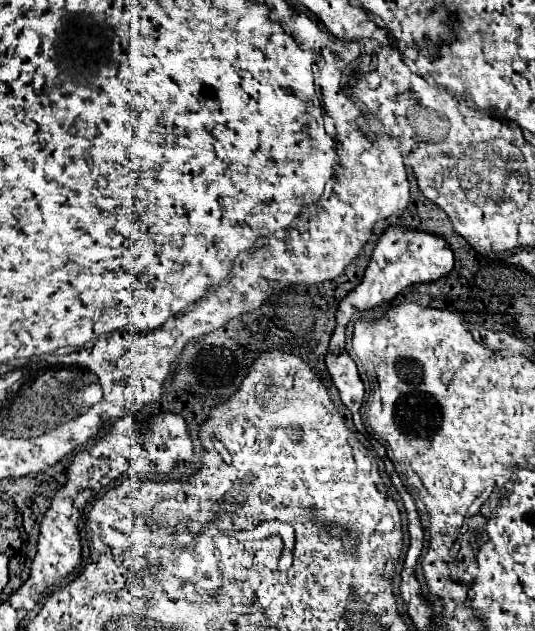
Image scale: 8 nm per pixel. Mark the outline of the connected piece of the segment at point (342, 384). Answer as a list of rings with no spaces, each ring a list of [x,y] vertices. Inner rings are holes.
[[[335,328],[327,352],[327,370],[333,378],[333,384],[337,386],[343,404],[351,410],[355,428],[362,434],[365,432],[365,426],[360,415],[361,400],[363,400],[363,382],[359,378],[357,366],[351,360],[351,356],[345,350],[345,328]],[[343,332],[343,336],[341,336]]]

